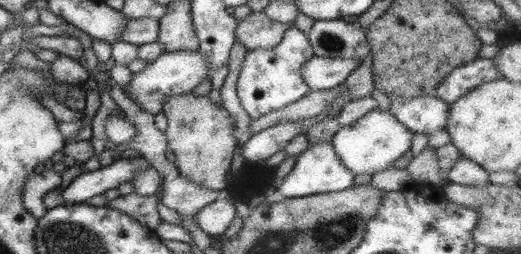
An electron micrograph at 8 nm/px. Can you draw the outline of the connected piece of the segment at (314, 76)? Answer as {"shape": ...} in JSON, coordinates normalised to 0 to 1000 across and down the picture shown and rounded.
{"shape":[[[601,217],[576,264],[576,291],[597,354],[639,350],[658,331],[691,248],[691,232],[639,232]]]}

